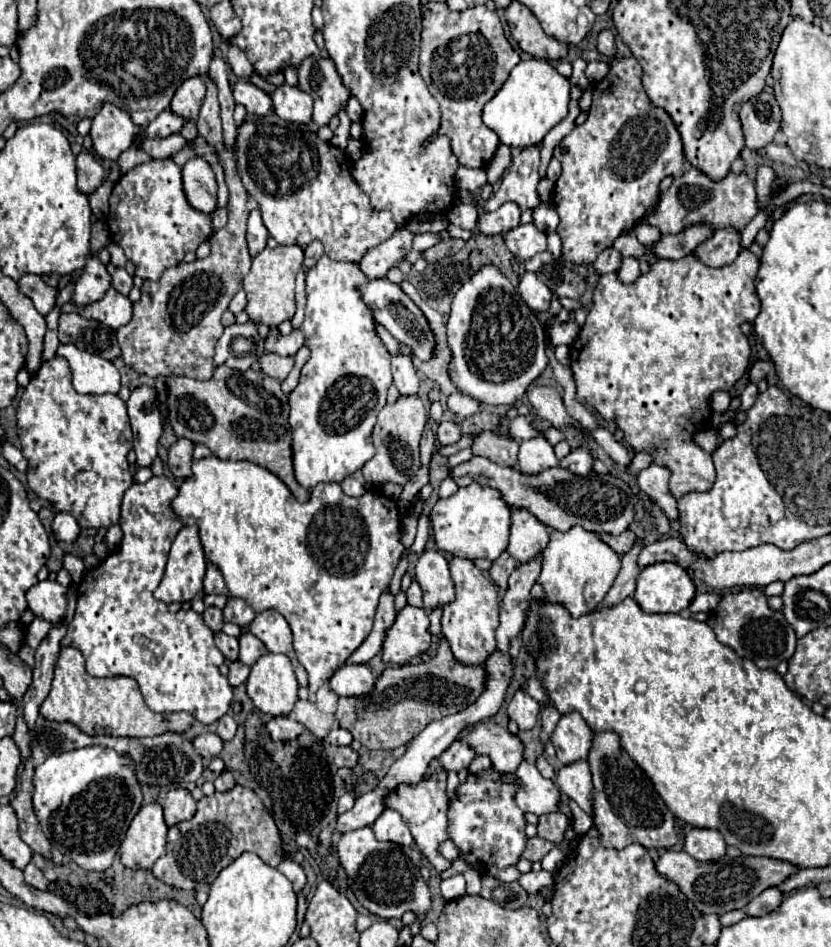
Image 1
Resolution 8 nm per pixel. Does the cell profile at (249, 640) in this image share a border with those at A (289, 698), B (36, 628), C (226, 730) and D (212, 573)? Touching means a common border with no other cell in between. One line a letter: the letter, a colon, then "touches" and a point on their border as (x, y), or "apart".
A: touches (258, 658)
B: apart
C: apart
D: apart

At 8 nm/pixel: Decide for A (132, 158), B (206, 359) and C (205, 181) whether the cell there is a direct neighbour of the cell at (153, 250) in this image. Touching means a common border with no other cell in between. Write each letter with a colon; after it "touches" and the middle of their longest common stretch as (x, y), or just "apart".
A: touches (138, 165)
B: touches (164, 271)
C: touches (186, 198)

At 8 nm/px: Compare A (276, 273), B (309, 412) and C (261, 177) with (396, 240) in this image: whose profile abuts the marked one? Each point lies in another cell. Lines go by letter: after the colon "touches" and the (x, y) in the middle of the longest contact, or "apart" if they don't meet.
A: apart
B: touches (362, 271)
C: touches (378, 244)

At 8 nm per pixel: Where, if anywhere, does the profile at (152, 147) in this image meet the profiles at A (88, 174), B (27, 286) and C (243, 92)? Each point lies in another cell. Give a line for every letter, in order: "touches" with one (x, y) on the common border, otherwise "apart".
A: apart
B: apart
C: apart

